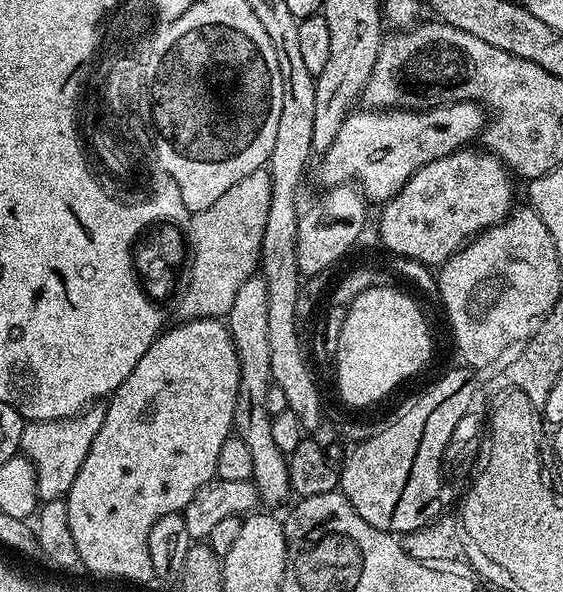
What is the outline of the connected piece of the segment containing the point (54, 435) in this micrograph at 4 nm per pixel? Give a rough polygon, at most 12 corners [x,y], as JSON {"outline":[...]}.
{"outline":[[105,408],[26,423],[42,501],[68,496]]}

